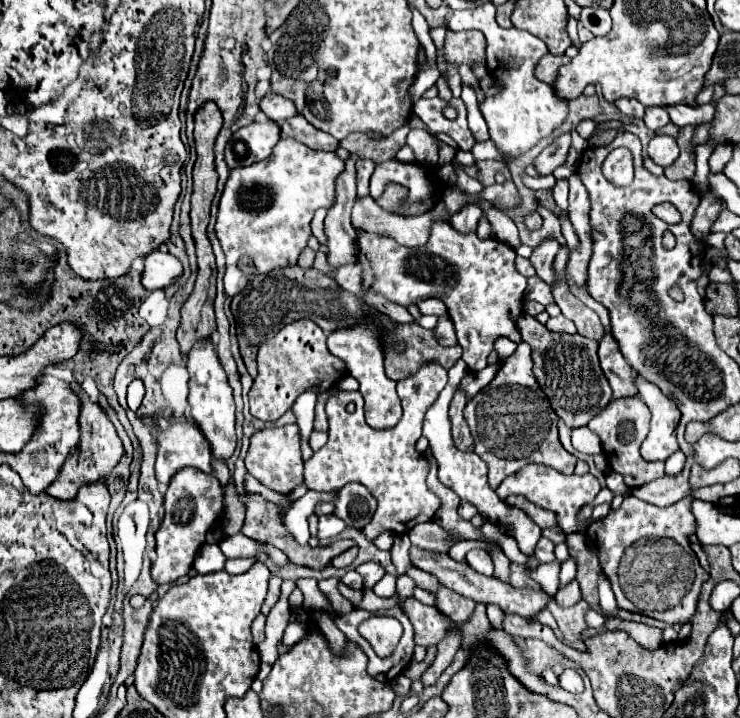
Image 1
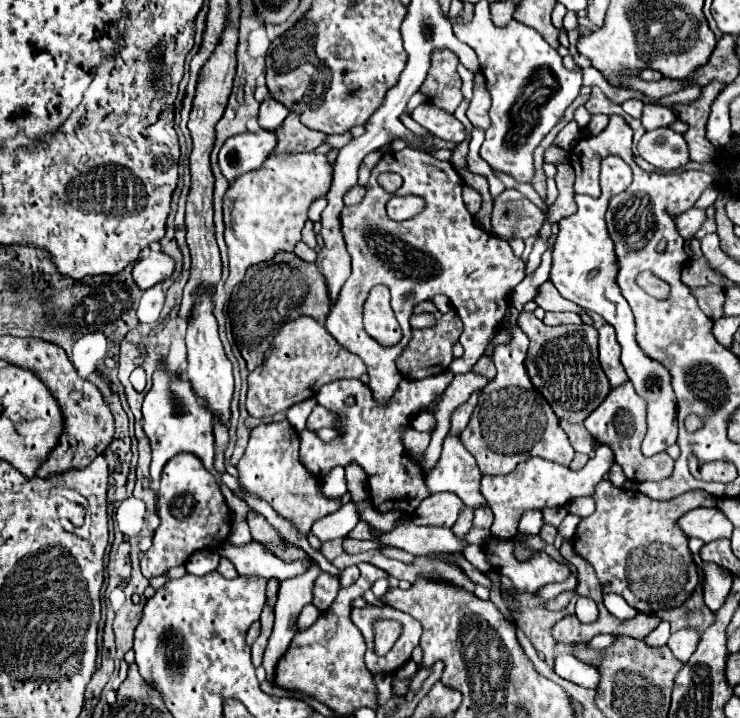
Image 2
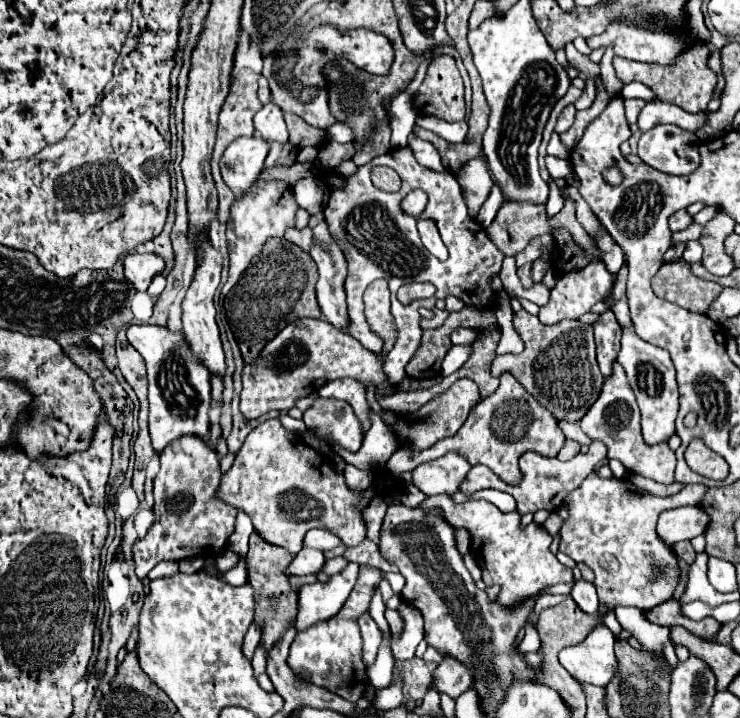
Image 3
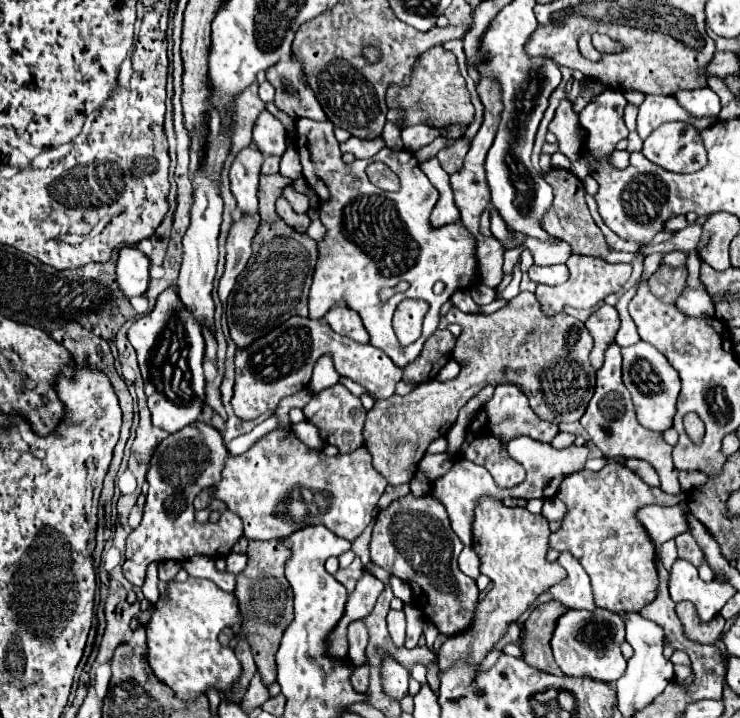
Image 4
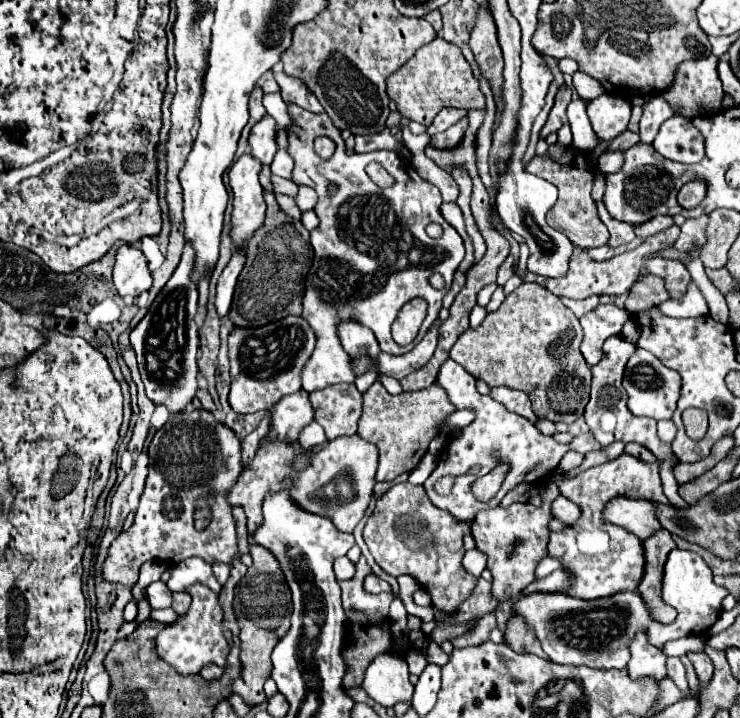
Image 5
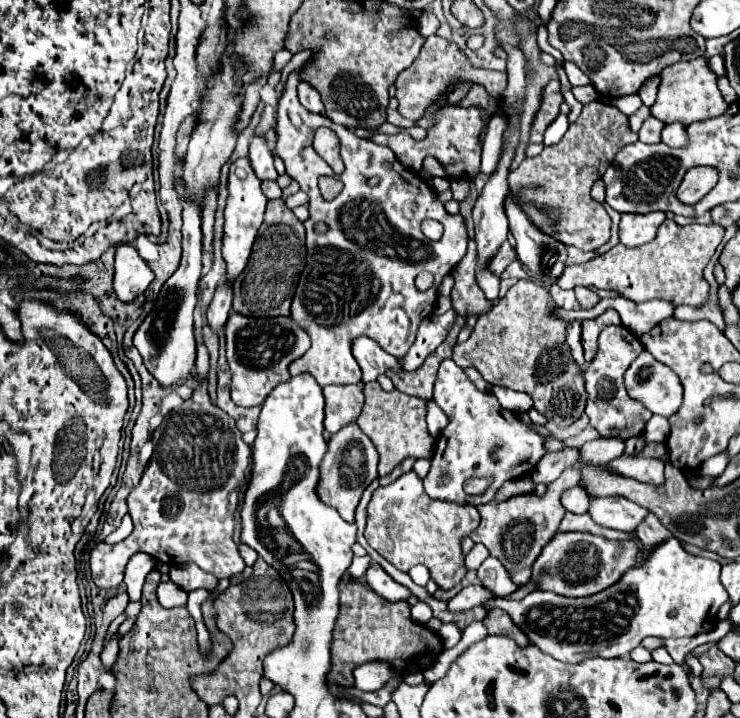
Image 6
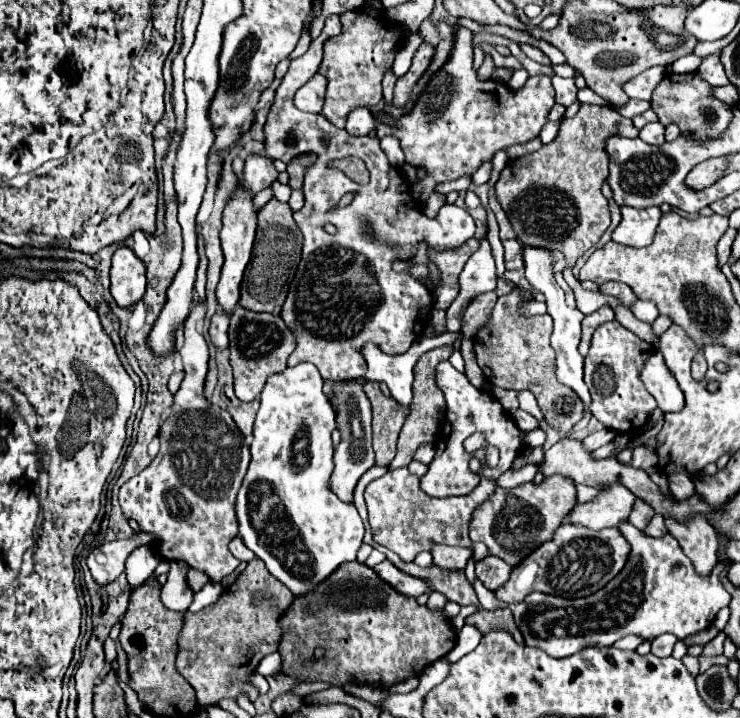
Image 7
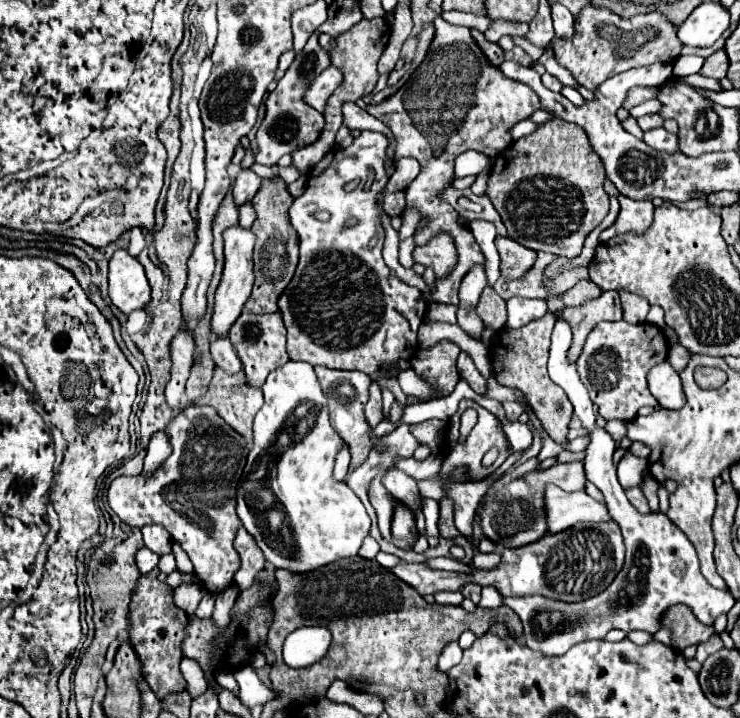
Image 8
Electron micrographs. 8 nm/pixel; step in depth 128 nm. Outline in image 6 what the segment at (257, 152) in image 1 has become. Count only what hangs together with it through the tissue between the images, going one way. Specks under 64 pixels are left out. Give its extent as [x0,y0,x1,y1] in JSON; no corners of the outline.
[222,158,268,282]

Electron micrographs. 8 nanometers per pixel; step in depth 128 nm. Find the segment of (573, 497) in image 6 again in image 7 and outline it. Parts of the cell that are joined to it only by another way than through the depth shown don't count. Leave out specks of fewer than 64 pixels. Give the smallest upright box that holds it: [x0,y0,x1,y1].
[576,484,598,504]

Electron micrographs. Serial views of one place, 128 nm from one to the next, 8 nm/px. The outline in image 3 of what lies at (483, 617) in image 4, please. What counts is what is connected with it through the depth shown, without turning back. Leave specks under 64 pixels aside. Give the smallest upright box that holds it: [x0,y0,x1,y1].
[422,494,572,700]

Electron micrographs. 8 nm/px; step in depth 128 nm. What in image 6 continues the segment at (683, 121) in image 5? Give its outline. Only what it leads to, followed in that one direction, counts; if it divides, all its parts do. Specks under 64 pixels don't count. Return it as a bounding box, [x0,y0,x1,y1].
[662,122,688,148]

